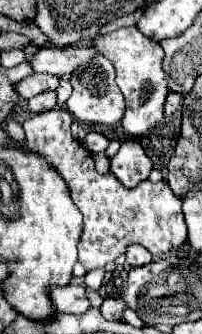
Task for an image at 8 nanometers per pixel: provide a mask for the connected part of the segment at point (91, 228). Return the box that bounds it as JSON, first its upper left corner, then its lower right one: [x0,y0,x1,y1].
[22,109,186,271]

